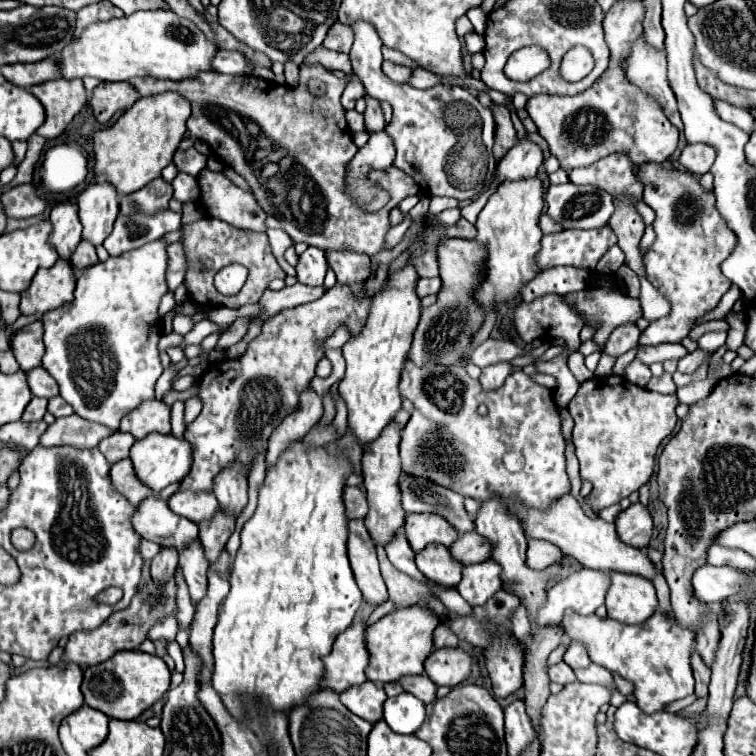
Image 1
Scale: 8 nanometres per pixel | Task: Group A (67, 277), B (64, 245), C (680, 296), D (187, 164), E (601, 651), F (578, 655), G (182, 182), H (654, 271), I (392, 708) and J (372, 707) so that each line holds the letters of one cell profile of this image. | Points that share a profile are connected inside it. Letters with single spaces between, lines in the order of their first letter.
A
B
C H
D
E
F
G
I
J

